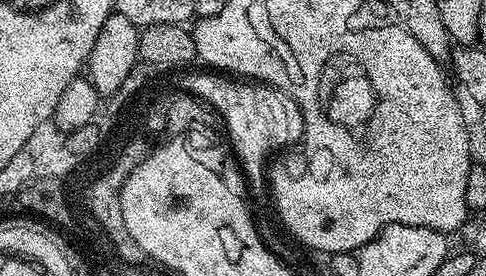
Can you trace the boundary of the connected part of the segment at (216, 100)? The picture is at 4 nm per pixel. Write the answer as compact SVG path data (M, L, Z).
M197 69L187 78L183 86L190 88L218 112L222 126L227 132L232 154L237 158L238 166L249 181L250 196L257 200L267 193L265 168L269 156L280 150L280 144L291 141L293 137L303 136L303 115L295 99L279 88L267 91L267 84L249 81L224 81L208 75L206 70Z

